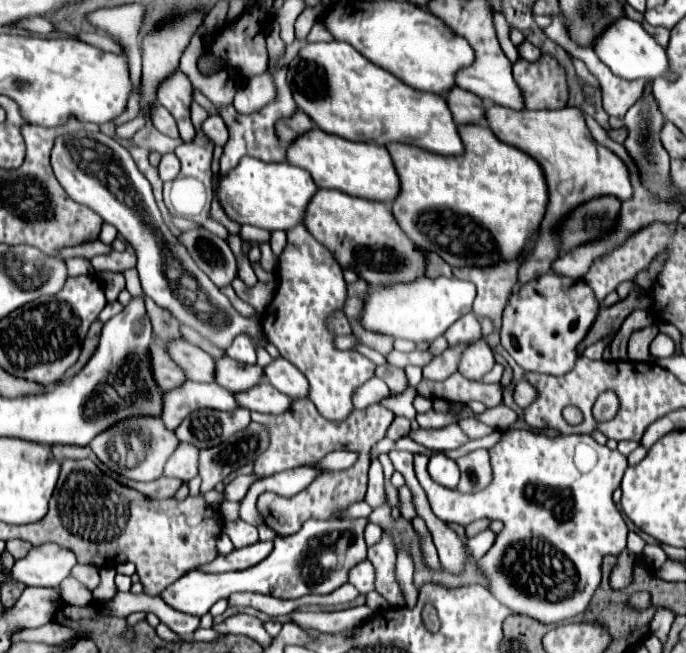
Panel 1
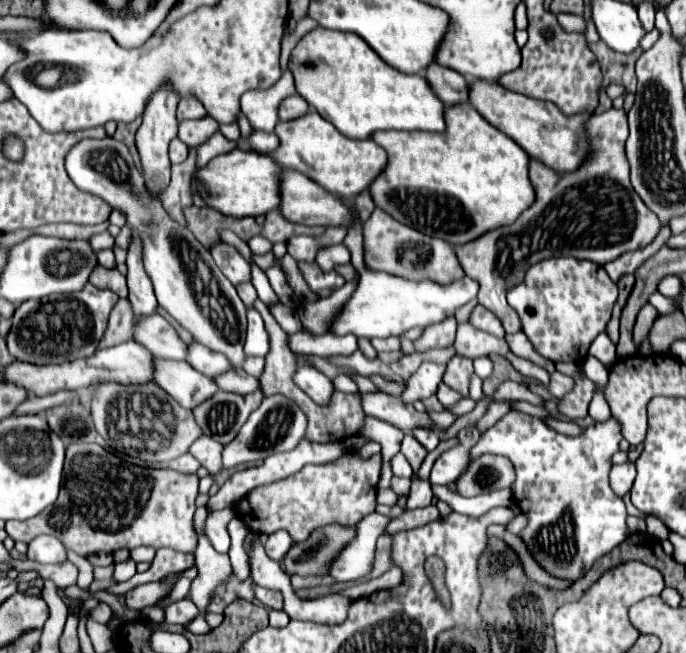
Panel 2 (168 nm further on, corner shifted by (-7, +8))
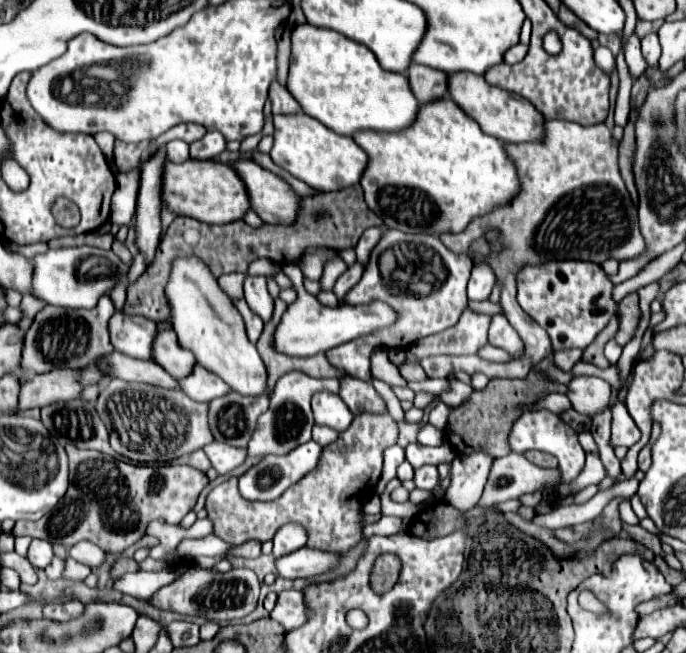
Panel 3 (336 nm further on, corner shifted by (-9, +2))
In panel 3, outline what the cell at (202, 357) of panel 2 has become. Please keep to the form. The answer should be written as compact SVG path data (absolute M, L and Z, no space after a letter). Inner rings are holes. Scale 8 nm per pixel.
M172 328L158 330L152 342L152 360L160 364L170 376L184 378L194 368L194 354L178 344L178 336Z

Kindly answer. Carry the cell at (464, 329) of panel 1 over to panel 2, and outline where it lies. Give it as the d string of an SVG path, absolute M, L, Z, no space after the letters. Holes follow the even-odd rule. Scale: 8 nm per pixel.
M480 304L474 306L474 310L472 310L468 322L470 322L472 326L484 330L484 332L494 334L494 336L500 336L500 338L504 336L504 328L502 328L500 320L498 320L488 308L484 308L484 306L480 306Z

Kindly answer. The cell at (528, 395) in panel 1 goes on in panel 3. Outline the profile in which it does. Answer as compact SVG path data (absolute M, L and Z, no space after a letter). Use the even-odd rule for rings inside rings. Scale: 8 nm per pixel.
M580 376L568 384L568 398L576 412L594 418L612 402L612 386L596 376Z

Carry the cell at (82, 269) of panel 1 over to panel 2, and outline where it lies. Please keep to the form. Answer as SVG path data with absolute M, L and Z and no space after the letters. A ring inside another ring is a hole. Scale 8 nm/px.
M102 232L102 234L96 234L96 236L90 238L90 246L92 246L94 254L98 254L104 248L112 248L114 246L114 238L108 232Z

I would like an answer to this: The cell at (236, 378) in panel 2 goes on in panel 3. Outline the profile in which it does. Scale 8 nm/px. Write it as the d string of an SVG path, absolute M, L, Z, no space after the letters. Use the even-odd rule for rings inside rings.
M196 364L186 378L178 378L178 386L186 396L196 402L210 402L230 392L230 388L216 374L206 372L200 364Z

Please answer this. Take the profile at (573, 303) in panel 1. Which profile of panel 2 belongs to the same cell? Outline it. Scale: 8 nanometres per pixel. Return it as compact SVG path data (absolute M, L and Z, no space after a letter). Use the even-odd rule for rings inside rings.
M548 258L532 266L524 280L508 292L508 304L518 312L522 332L534 350L552 362L582 364L592 340L604 332L618 288L602 266L576 258Z

